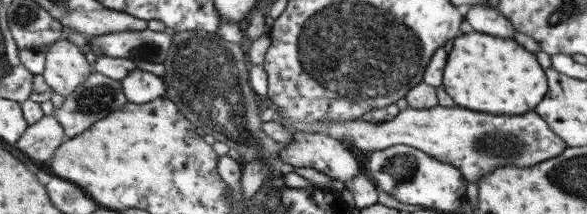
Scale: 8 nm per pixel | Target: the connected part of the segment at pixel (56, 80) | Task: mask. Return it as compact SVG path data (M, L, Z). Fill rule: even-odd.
M62 38L47 51L45 82L59 95L70 96L94 72L80 48Z

